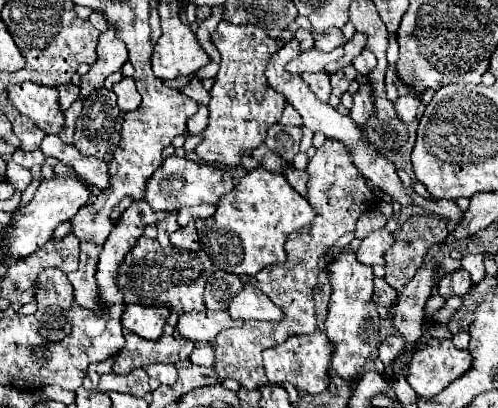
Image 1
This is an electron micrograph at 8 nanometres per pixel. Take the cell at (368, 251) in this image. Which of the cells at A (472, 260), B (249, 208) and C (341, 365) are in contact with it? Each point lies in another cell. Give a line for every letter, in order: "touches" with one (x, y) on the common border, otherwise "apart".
A: apart
B: apart
C: touches (360, 261)

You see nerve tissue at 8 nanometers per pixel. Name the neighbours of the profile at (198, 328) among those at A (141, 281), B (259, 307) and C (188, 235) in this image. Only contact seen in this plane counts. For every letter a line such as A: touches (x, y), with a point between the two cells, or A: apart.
A: touches (188, 312)
B: touches (233, 318)
C: apart

